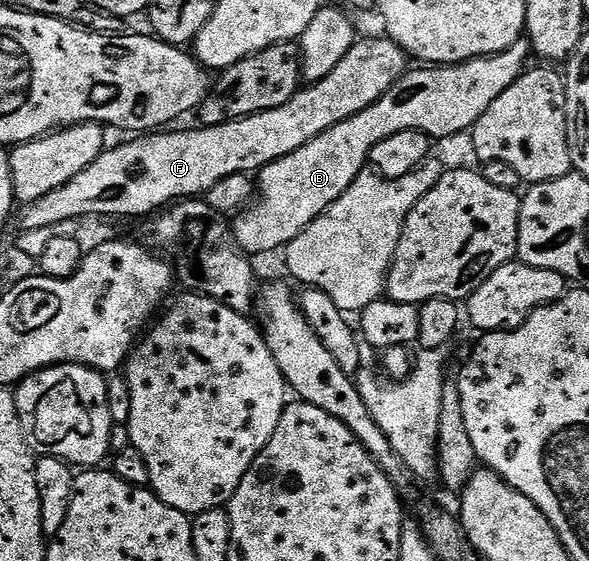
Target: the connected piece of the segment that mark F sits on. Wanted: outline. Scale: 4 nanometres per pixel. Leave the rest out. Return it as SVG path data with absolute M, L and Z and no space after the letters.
M380 35L368 41L356 40L345 59L341 59L325 79L300 88L293 99L281 103L281 107L220 125L179 129L176 133L152 131L132 136L124 145L104 148L102 155L93 159L81 175L73 175L73 179L57 187L57 191L49 191L49 195L41 195L41 199L23 205L17 213L18 228L40 230L55 223L78 222L84 218L143 219L172 203L206 195L215 184L229 176L258 174L269 163L297 151L297 147L305 147L309 139L317 139L317 135L329 131L329 127L337 127L337 123L377 103L408 69L407 54L390 37Z

